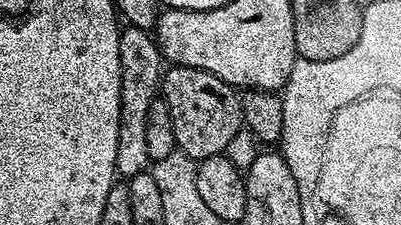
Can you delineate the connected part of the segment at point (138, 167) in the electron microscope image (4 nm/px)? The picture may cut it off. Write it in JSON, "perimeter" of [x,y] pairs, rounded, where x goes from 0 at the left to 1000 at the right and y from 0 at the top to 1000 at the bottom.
{"perimeter":[[[314,111],[302,124],[299,164],[299,627],[289,627],[289,764],[297,782],[322,787],[344,778],[377,738],[379,711],[369,698],[369,484],[397,436],[399,373],[409,329],[409,267],[404,222],[394,213],[392,169],[359,129]]]}

